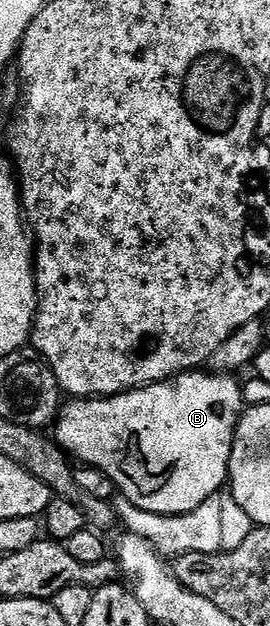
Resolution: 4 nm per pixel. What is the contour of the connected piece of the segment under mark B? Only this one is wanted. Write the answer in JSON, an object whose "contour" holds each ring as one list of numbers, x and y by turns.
{"contour":[[194,370,182,372,180,376,173,376,158,384,146,384,144,388,132,388,129,392,120,392,117,396,73,398,60,409,55,421,55,429,57,428,55,439,74,461,81,460,77,462,90,468,103,470,103,474,107,474,107,478,113,480,118,493,125,495,135,506,159,515,187,514,188,511,195,510,197,506,202,506,207,499,218,495,222,491,220,488,226,487,229,479,233,439,237,433,237,424,241,421,243,411,243,388,240,383,236,384,233,380,236,379,229,374,218,374,212,370]]}

